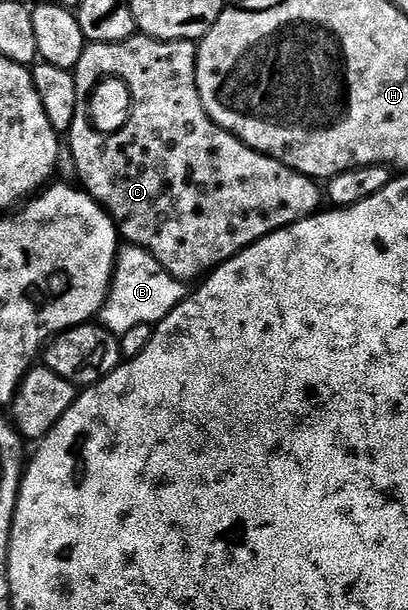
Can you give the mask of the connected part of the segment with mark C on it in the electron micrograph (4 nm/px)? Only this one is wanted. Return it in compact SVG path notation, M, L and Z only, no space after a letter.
M135 34L129 36L127 40L121 40L119 44L87 43L74 72L78 105L68 133L70 156L74 159L74 168L78 171L79 178L82 179L81 187L101 208L106 209L106 213L118 228L119 237L127 245L137 246L148 252L152 258L156 258L158 265L169 276L183 282L191 282L190 280L194 279L197 281L203 274L231 260L256 241L278 232L281 228L287 228L290 224L295 224L297 220L315 215L324 204L323 189L310 177L284 166L284 162L276 158L265 156L264 153L250 148L244 142L240 142L234 133L218 125L217 119L202 107L202 99L198 97L198 88L194 85L195 67L196 44L193 40L153 40L150 36Z

